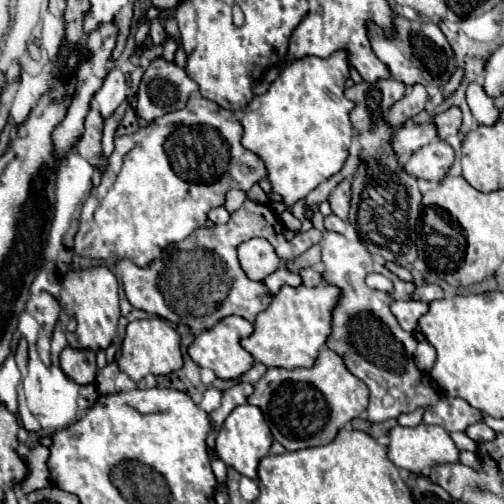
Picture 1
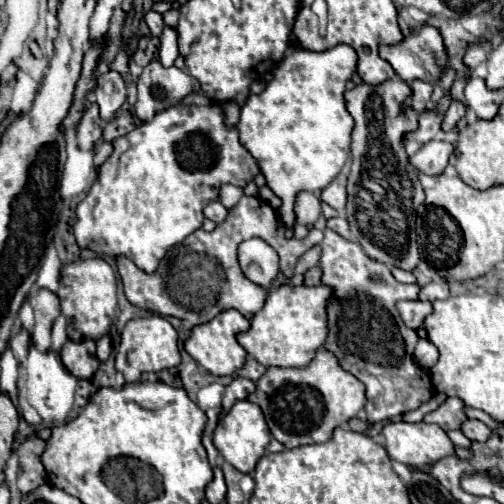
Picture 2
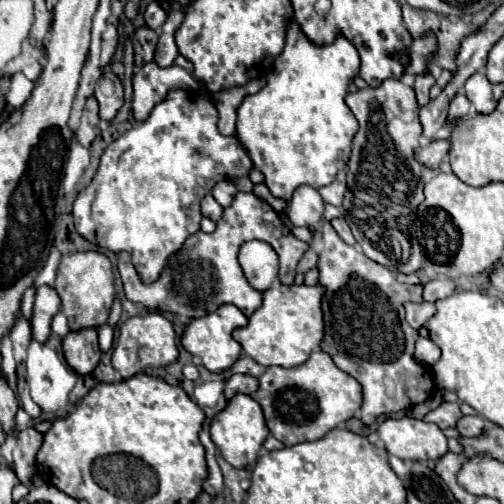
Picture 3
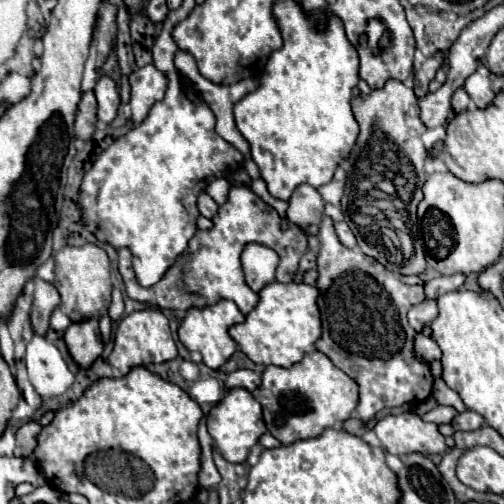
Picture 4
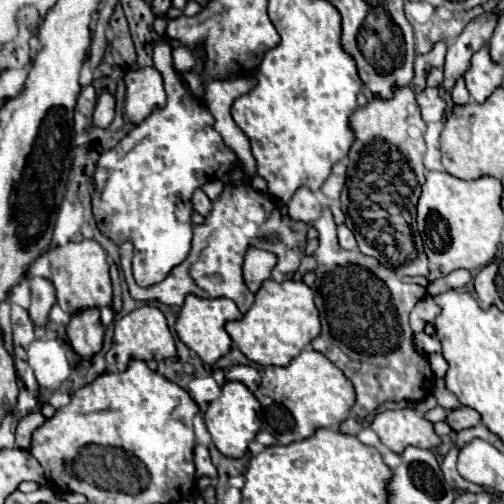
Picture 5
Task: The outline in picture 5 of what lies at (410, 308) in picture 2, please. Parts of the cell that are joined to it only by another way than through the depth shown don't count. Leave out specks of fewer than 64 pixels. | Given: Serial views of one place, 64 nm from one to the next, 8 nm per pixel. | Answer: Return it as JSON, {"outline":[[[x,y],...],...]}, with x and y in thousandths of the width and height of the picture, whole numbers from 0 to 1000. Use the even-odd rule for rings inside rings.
{"outline":[[[845,587],[845,591],[833,595],[833,599],[821,607],[821,615],[813,619],[813,647],[817,647],[817,655],[821,655],[821,659],[837,659],[841,647],[853,643],[853,639],[861,639],[861,631],[865,631],[869,623],[873,623],[869,603],[865,603],[853,587]]]}

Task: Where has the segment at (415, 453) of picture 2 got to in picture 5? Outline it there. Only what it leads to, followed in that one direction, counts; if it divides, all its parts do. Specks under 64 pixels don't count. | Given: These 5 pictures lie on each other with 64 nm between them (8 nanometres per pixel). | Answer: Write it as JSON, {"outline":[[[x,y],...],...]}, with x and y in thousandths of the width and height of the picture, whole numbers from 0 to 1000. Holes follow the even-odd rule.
{"outline":[[[817,810],[754,817],[734,849],[750,861],[754,877],[786,901],[798,901],[806,885],[869,889],[877,881],[857,837],[829,825]]]}

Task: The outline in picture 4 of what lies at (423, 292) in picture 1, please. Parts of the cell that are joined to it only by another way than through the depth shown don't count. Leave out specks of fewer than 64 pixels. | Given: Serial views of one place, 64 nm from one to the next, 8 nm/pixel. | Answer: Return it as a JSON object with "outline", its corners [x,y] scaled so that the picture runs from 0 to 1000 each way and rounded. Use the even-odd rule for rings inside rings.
{"outline":[[[921,544],[861,552],[861,556],[853,556],[853,560],[841,563],[845,591],[849,591],[849,595],[865,595],[869,587],[877,587],[877,583],[885,583],[885,579],[901,579],[901,575],[917,571],[917,563],[921,563]]]}

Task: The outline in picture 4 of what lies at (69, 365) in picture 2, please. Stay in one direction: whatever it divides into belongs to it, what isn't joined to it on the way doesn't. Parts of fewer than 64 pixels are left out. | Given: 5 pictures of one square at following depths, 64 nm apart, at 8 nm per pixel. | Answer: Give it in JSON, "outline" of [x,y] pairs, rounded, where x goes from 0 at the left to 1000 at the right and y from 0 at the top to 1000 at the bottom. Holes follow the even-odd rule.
{"outline":[[[167,635],[155,643],[143,643],[131,663],[131,690],[143,706],[143,714],[159,726],[159,730],[179,730],[183,718],[202,702],[202,675],[198,675],[198,655],[194,655],[194,635]]]}

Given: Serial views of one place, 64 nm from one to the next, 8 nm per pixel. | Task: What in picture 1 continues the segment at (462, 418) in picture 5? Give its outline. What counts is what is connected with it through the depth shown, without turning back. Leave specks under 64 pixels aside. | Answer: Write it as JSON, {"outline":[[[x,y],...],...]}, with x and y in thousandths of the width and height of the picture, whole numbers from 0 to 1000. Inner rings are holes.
{"outline":[[[960,837],[952,841],[937,841],[929,845],[925,861],[944,877],[944,881],[960,881],[960,877],[976,877],[984,869],[984,857],[976,849],[968,849]]]}

